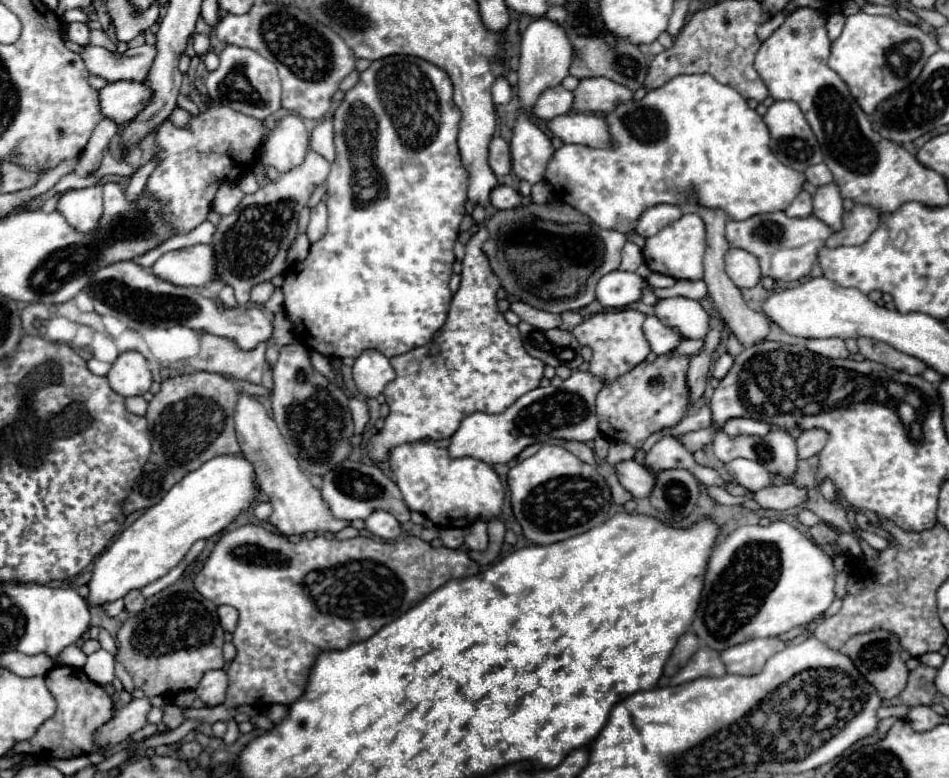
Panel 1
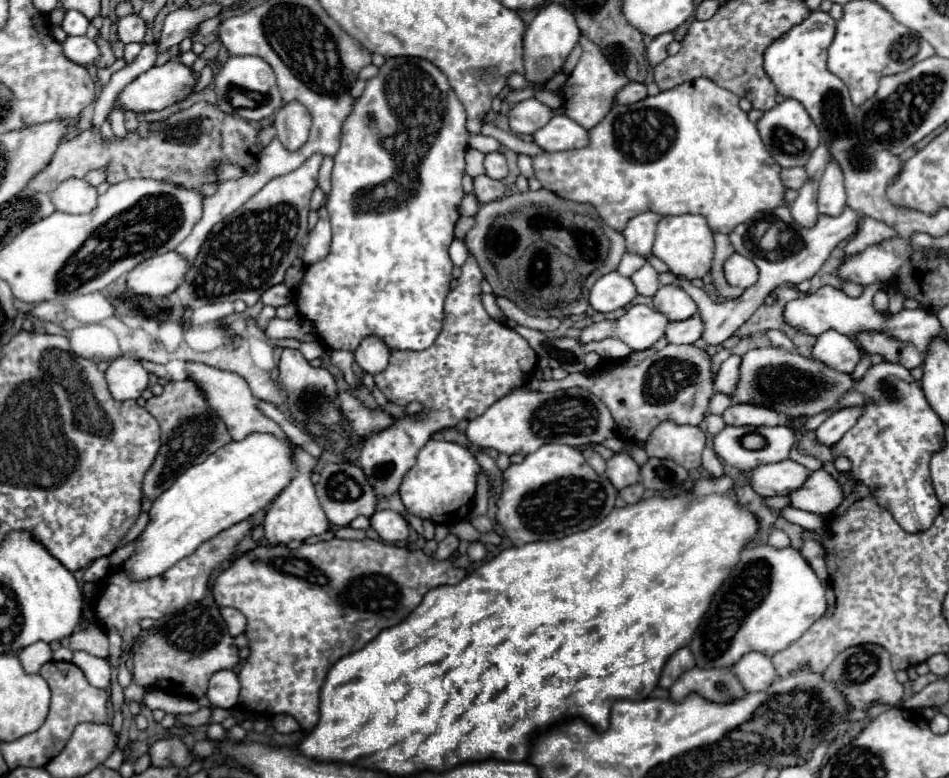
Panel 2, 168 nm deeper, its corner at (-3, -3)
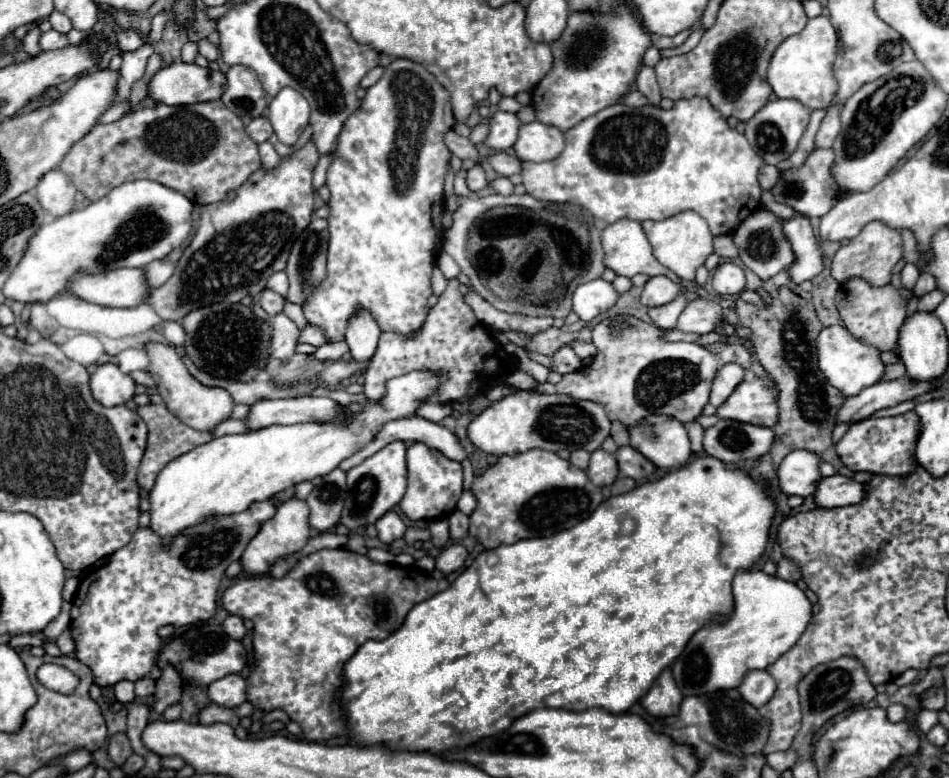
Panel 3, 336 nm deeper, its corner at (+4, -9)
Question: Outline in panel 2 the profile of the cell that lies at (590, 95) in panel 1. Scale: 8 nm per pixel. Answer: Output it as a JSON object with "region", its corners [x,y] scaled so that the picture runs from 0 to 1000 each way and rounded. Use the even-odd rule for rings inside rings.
{"region":[[[664,105],[660,108],[651,121],[649,121],[649,131],[651,134],[668,134],[672,129],[681,126],[681,108],[672,108],[672,105]]]}

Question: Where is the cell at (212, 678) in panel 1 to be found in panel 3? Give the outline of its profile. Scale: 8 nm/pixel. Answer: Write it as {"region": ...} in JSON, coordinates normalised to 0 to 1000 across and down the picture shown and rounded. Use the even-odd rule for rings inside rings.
{"region":[[[241,866],[233,874],[227,874],[218,882],[218,897],[235,910],[250,910],[252,905],[258,902],[256,892],[258,871],[252,866]]]}

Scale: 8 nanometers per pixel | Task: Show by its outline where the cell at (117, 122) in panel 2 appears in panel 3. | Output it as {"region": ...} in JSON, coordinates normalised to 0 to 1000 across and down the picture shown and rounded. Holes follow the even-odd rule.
{"region":[[[130,131],[130,134],[121,134],[121,136],[117,136],[117,139],[104,152],[104,157],[106,157],[106,159],[117,159],[117,157],[125,154],[132,144],[134,144],[134,131]]]}

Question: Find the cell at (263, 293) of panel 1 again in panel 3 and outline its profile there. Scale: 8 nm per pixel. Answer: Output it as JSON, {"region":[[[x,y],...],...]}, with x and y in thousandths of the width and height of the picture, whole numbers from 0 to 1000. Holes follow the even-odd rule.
{"region":[[[277,373],[277,378],[273,380],[273,391],[275,391],[275,396],[288,409],[290,404],[294,404],[294,401],[298,398],[300,383],[294,380],[294,378],[288,375],[288,373]]]}

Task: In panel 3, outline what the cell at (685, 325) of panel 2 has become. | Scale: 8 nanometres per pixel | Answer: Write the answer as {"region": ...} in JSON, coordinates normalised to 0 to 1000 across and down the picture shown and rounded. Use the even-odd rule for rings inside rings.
{"region":[[[737,383],[737,386],[726,388],[722,393],[711,422],[718,427],[730,427],[730,429],[739,432],[739,429],[751,427],[756,411],[760,411],[758,391],[743,386],[743,383]]]}

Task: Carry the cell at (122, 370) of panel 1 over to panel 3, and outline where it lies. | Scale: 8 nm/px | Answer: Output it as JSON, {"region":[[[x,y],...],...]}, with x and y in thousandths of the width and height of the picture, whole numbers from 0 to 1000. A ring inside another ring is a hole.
{"region":[[[109,468],[96,481],[98,512],[109,522],[132,519],[142,509],[142,491],[121,468]]]}

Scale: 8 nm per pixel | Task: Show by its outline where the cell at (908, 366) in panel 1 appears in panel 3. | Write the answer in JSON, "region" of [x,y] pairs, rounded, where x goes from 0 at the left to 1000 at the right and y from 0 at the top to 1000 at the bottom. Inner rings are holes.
{"region":[[[899,357],[897,362],[890,362],[882,378],[882,396],[890,414],[890,422],[905,434],[907,440],[922,445],[928,452],[947,452],[947,422],[954,414],[954,388],[949,378],[939,368],[920,370],[909,360]]]}

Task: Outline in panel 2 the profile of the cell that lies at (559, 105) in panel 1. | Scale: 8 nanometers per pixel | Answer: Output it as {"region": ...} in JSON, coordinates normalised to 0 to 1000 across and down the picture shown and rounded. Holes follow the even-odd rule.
{"region":[[[563,126],[544,134],[535,147],[537,167],[544,172],[563,172],[580,152],[582,152],[582,141]]]}

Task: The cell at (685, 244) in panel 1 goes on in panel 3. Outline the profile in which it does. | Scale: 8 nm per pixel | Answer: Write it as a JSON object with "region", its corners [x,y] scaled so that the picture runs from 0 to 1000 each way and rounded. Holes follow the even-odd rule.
{"region":[[[728,270],[713,275],[713,278],[707,278],[703,283],[697,283],[697,285],[680,283],[678,296],[680,296],[680,301],[688,316],[688,329],[701,344],[709,347],[722,362],[730,362],[734,344],[743,339],[747,326],[751,326],[751,301],[747,298],[745,285]]]}

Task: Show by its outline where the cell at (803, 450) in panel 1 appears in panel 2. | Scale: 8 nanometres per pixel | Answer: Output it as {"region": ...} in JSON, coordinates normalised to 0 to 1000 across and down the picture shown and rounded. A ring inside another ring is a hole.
{"region":[[[894,522],[894,524],[885,524],[883,530],[879,530],[860,553],[862,568],[866,568],[870,573],[879,573],[902,545],[902,540],[908,535],[908,530],[910,530],[910,522]]]}

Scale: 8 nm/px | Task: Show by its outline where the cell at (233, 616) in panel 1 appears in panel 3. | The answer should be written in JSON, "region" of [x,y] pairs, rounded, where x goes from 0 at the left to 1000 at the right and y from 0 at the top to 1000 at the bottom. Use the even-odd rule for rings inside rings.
{"region":[[[239,792],[235,799],[235,810],[246,823],[254,823],[258,817],[258,805],[256,805],[256,797],[252,792]]]}

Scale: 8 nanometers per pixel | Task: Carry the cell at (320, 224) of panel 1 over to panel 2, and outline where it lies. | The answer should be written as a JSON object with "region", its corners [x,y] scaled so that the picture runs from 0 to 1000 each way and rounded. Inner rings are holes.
{"region":[[[337,267],[337,283],[327,296],[325,311],[322,311],[320,324],[318,324],[320,344],[325,344],[327,339],[333,339],[335,334],[339,334],[339,332],[346,329],[346,324],[348,324],[348,308],[350,308],[350,301],[348,301],[348,280],[346,280],[344,267]]]}

